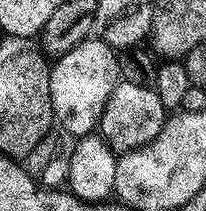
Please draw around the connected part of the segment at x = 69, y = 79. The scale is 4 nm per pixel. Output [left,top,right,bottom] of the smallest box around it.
[49,36,121,139]

